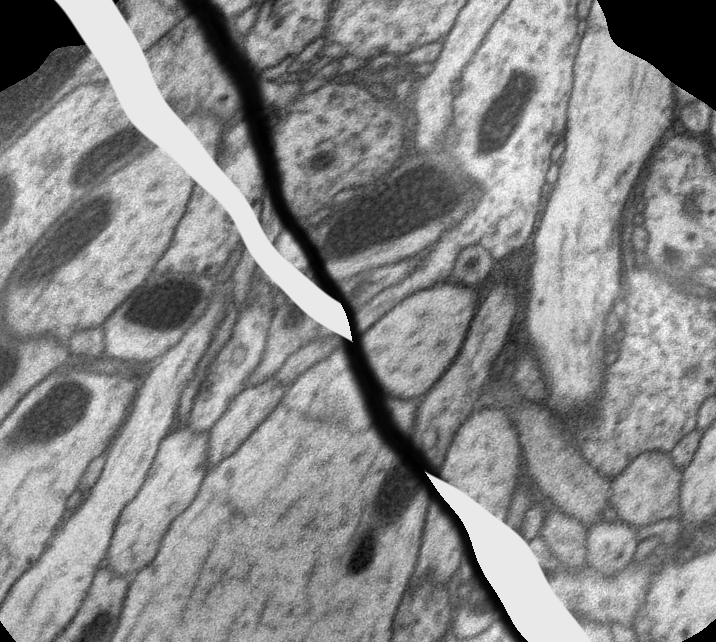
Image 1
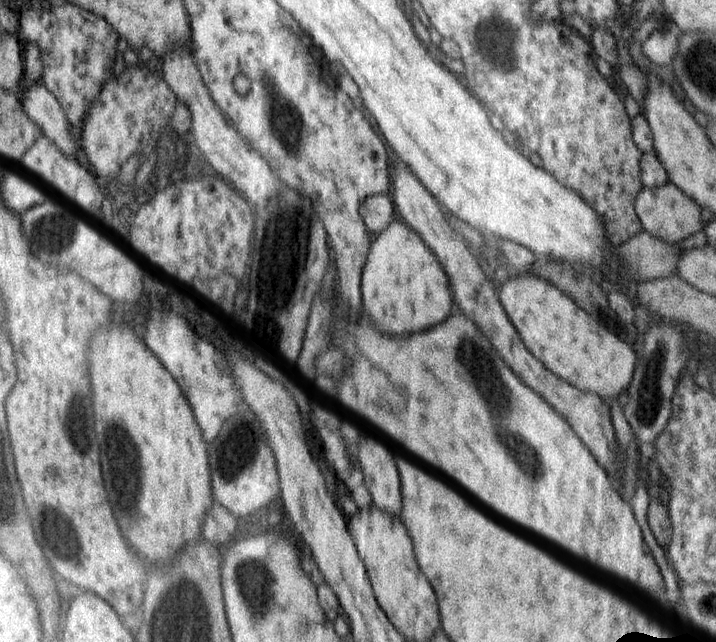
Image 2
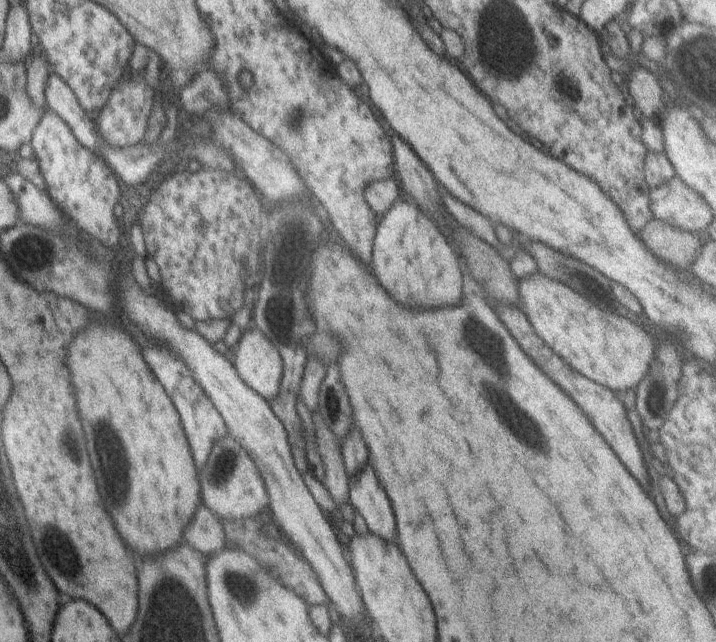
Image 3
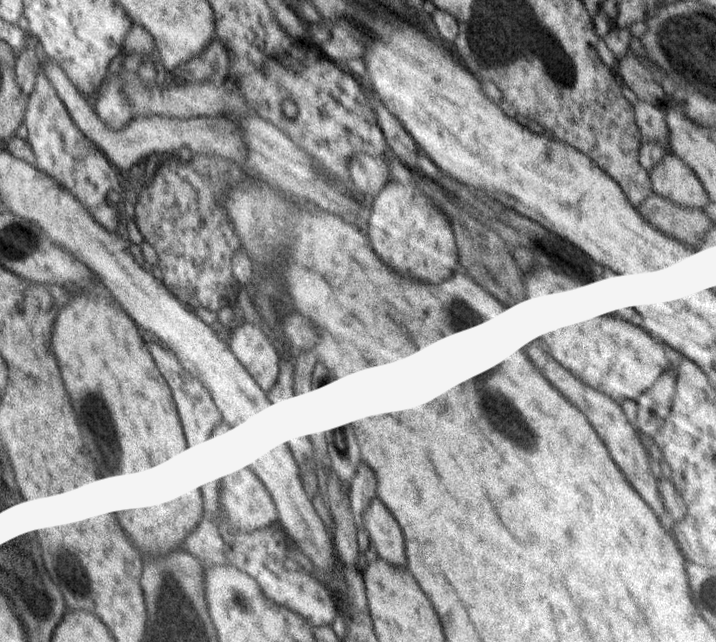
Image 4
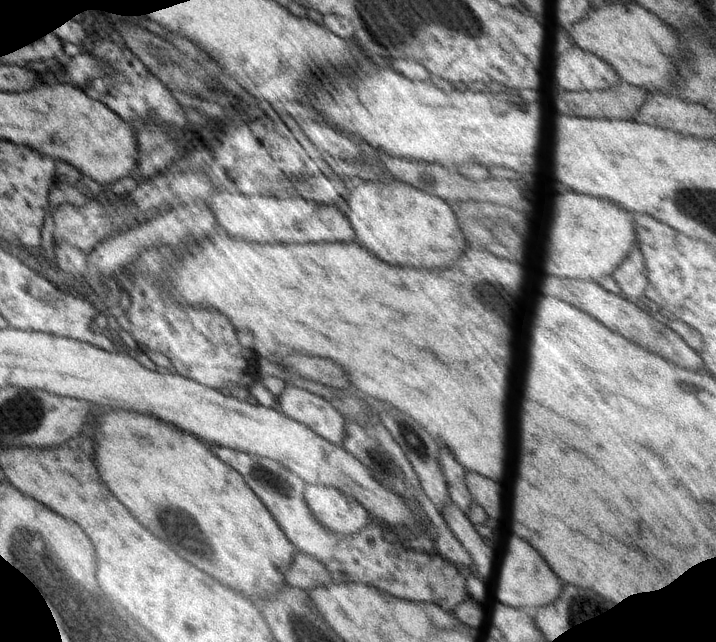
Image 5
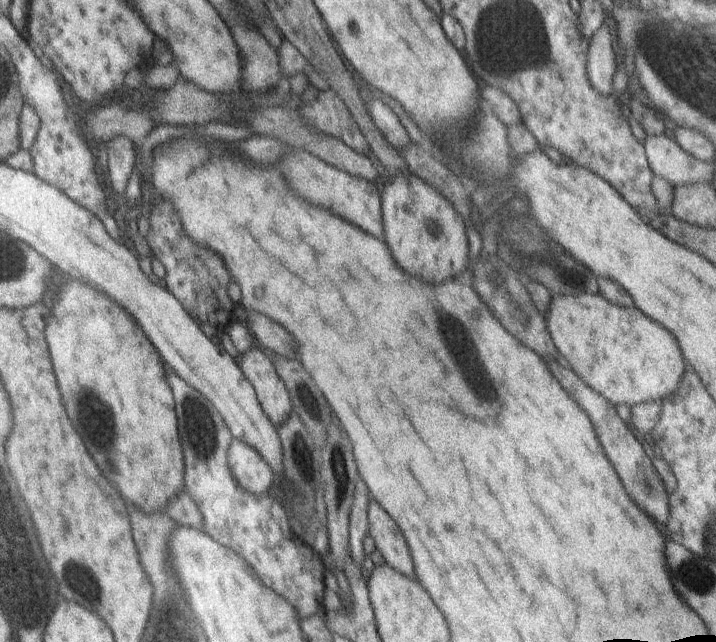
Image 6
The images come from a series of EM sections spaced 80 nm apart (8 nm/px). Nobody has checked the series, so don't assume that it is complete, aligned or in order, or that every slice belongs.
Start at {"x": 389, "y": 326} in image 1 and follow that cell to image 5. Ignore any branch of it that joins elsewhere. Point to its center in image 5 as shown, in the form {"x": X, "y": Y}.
{"x": 403, "y": 226}

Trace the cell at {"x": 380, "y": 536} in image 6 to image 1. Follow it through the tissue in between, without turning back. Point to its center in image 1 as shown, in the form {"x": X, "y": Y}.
{"x": 251, "y": 408}

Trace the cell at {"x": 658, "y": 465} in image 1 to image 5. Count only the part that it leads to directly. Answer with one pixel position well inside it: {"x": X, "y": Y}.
{"x": 578, "y": 71}

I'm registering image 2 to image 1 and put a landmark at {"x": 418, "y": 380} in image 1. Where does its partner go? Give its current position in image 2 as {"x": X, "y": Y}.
{"x": 435, "y": 307}

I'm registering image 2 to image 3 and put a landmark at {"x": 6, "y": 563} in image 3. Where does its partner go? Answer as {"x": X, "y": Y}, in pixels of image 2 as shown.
{"x": 12, "y": 555}

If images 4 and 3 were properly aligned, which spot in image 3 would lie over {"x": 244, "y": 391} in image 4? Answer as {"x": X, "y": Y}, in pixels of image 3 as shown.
{"x": 250, "y": 408}

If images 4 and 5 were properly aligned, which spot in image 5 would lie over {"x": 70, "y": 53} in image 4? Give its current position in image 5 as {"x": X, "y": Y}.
{"x": 2, "y": 218}

